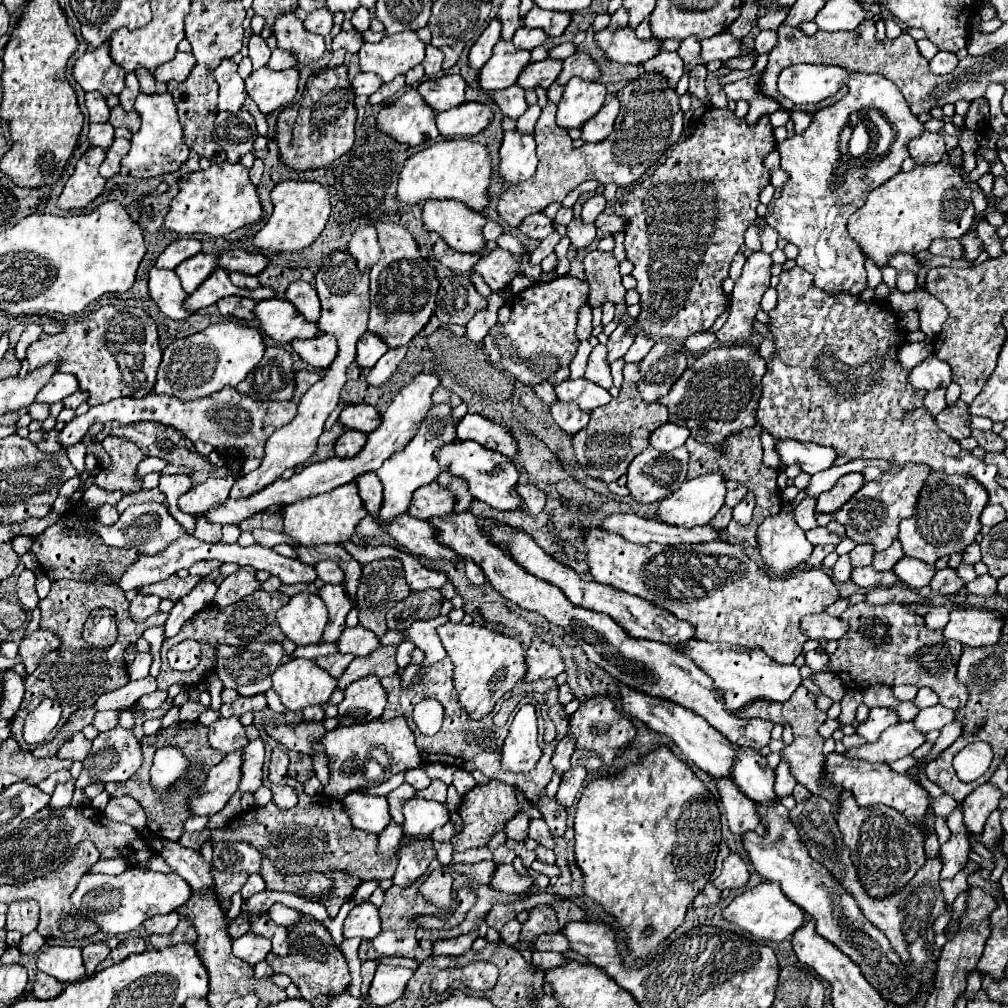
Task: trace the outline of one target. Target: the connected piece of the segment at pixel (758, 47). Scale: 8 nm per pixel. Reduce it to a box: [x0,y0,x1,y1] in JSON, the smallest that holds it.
[754,31,776,55]

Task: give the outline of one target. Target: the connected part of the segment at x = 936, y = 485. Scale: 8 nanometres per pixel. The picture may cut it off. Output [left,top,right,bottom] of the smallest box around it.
[898,473,986,563]

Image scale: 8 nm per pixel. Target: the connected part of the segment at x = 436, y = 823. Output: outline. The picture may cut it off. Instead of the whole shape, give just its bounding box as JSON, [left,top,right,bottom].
[402,799,450,835]

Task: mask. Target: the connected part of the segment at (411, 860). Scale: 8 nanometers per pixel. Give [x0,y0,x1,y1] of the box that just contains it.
[394,839,436,887]

